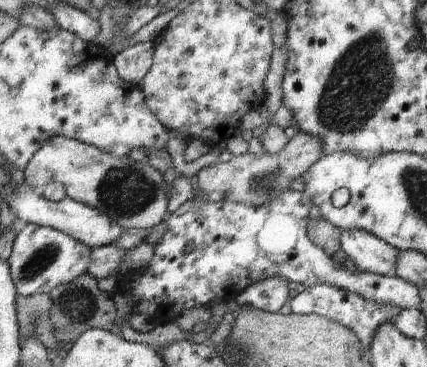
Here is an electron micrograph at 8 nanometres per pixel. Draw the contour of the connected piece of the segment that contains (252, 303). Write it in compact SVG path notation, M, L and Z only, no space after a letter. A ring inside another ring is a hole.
M270 277L270 279L262 279L250 287L246 287L246 291L242 291L235 302L239 309L252 307L252 309L277 313L286 305L286 301L291 294L288 291L288 281L284 277Z

